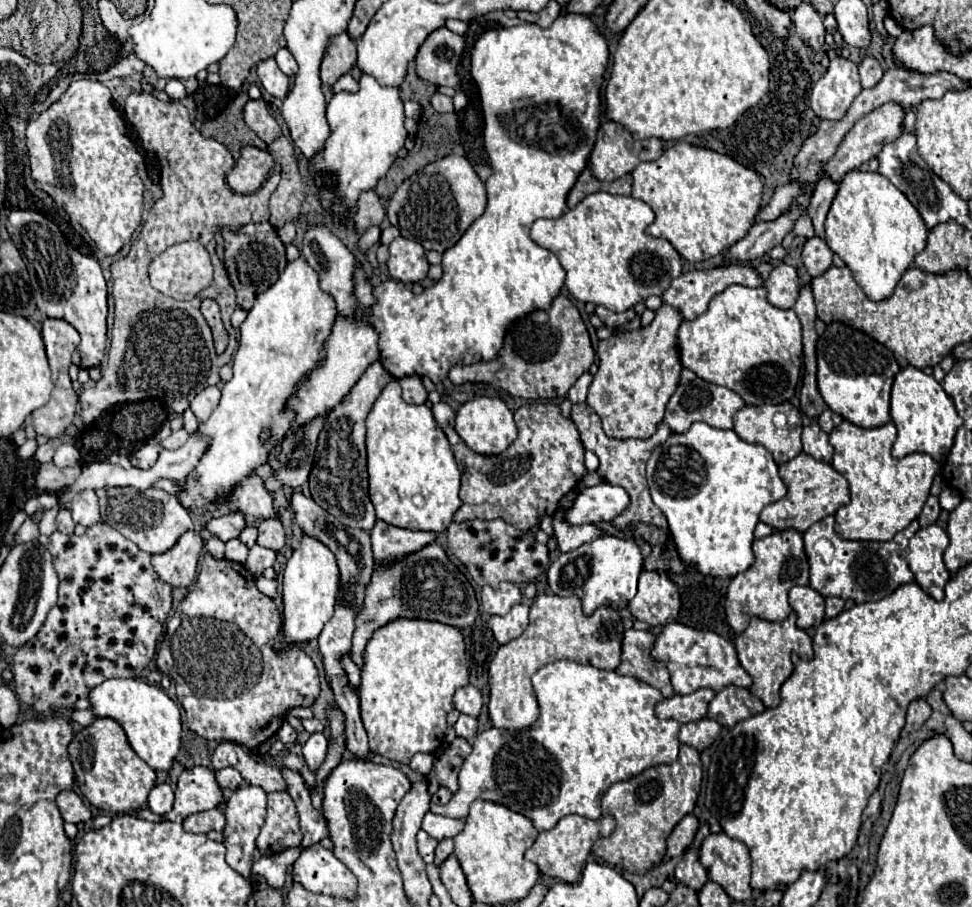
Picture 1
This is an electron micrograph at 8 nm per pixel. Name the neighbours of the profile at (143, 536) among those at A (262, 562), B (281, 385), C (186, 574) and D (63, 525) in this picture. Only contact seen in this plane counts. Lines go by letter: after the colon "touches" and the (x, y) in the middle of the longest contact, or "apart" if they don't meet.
A: apart
B: touches (182, 504)
C: touches (173, 544)
D: apart

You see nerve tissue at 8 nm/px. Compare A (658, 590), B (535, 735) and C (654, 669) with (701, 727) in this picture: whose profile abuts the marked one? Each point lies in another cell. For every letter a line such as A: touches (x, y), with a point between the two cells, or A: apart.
A: apart
B: touches (678, 734)
C: apart

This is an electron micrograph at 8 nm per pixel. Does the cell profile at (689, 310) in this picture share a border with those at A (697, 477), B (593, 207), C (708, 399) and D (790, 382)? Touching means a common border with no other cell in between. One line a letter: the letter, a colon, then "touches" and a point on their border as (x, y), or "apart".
A: apart
B: touches (670, 282)
C: apart
D: touches (720, 292)

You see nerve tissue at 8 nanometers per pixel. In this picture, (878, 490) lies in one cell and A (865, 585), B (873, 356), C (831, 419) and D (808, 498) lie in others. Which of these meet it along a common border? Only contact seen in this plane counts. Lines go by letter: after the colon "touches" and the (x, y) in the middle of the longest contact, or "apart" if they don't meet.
A: touches (866, 540)
B: touches (863, 426)
C: touches (836, 427)
D: touches (848, 486)

